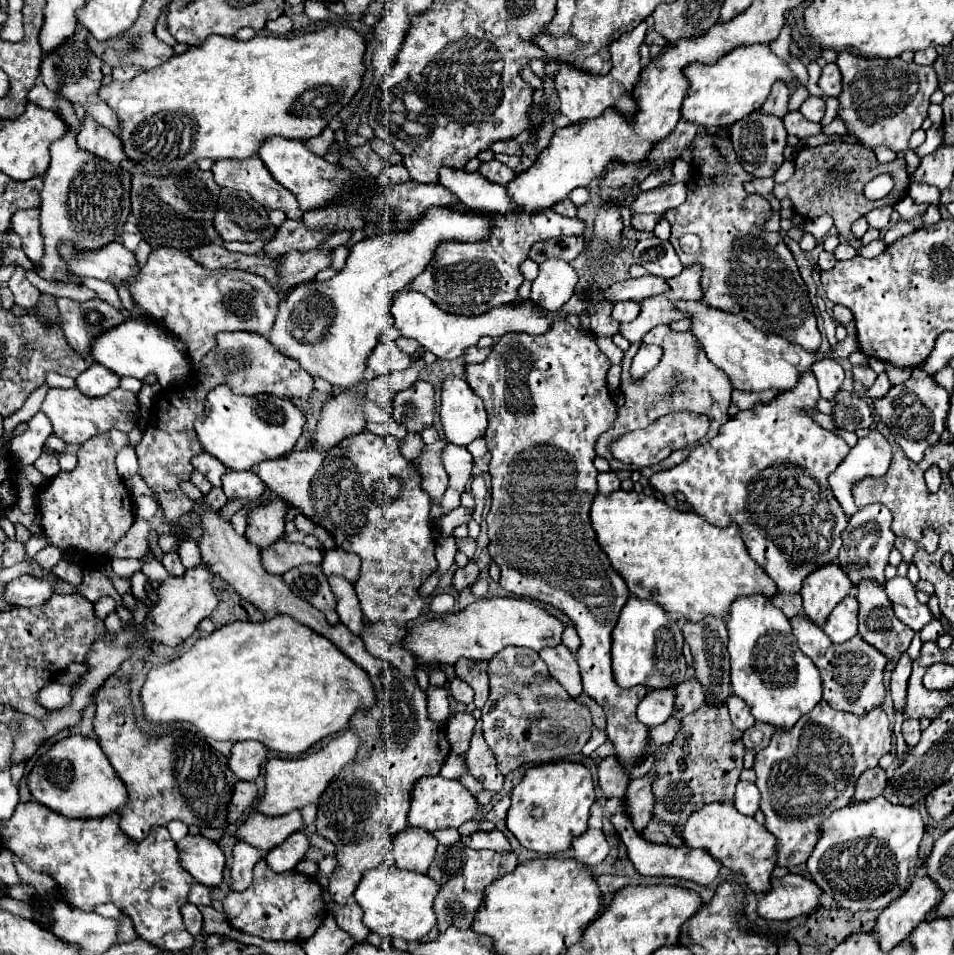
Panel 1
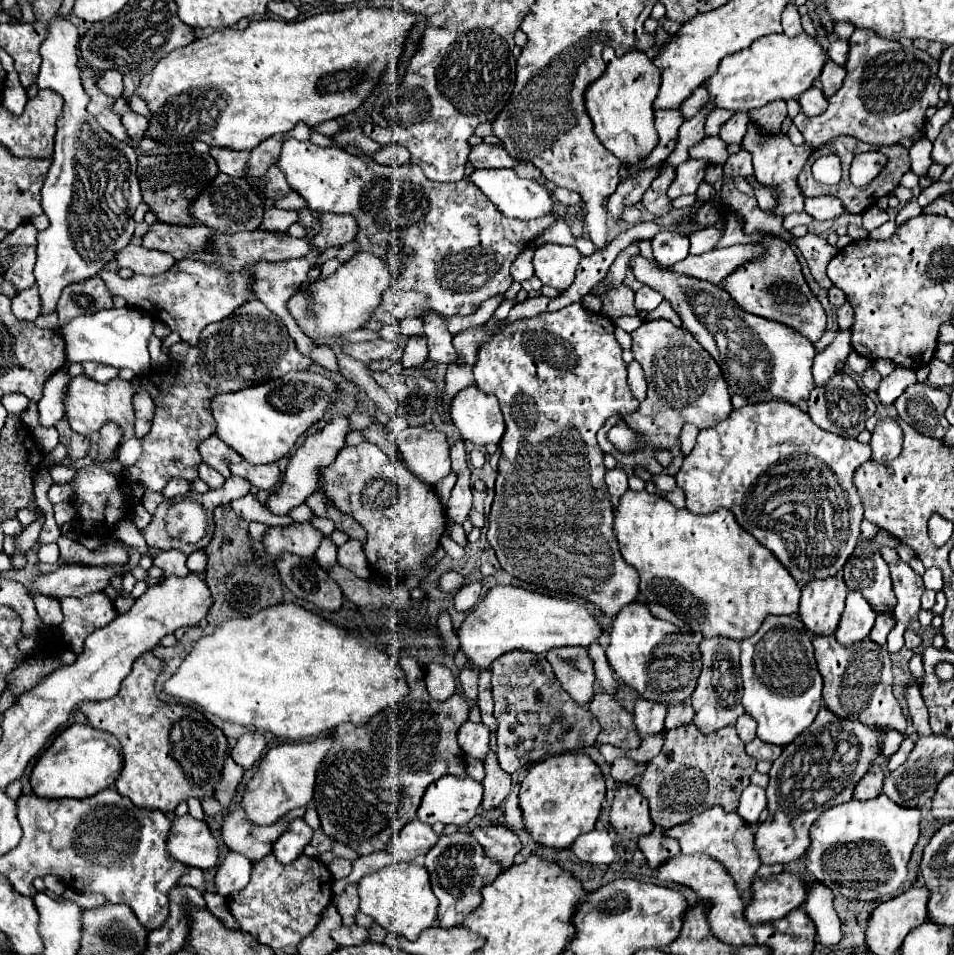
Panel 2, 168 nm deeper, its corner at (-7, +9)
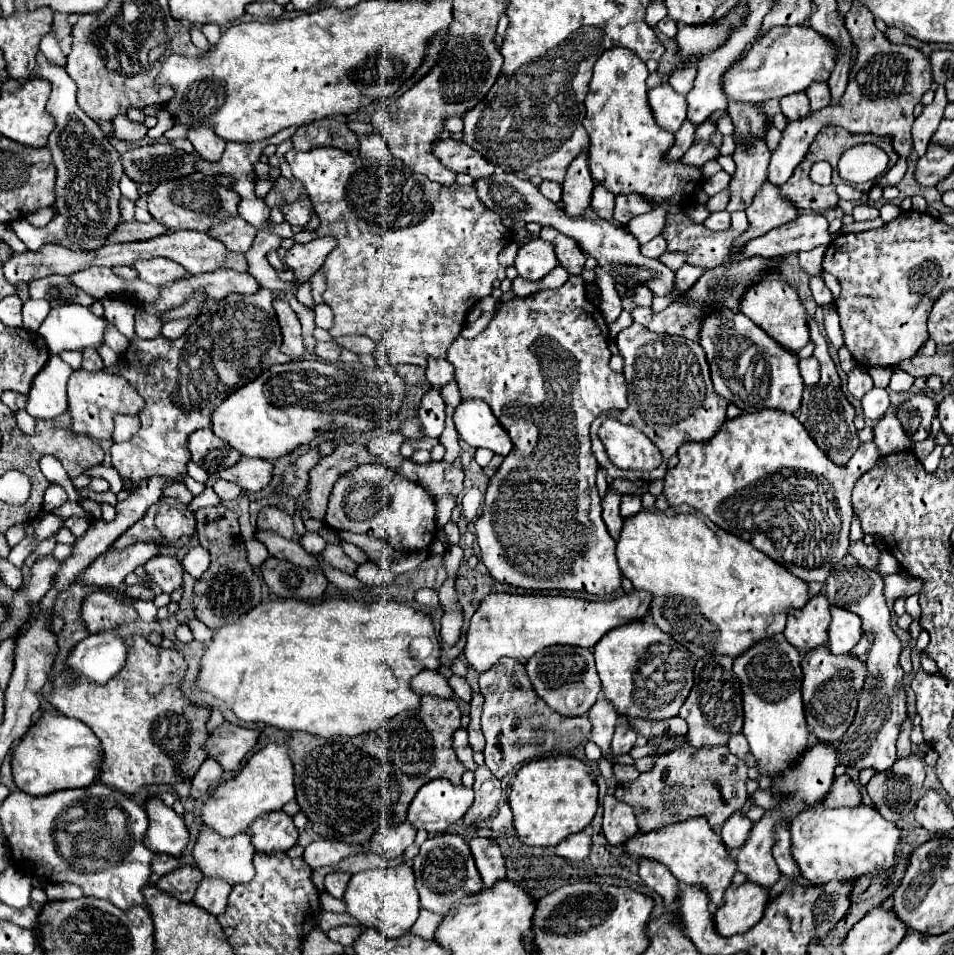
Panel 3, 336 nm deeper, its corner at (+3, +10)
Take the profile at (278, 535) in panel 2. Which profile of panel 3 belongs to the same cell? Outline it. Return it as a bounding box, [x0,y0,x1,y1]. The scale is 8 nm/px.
[257,508,299,540]

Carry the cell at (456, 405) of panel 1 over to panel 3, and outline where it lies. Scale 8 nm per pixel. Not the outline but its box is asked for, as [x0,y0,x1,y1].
[453,398,513,456]

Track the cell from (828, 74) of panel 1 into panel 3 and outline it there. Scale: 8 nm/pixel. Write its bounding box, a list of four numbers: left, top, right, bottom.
[805,80,831,110]

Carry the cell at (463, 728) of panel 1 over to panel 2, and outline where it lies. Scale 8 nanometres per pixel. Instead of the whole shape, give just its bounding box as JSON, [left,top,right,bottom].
[459,721,489,761]

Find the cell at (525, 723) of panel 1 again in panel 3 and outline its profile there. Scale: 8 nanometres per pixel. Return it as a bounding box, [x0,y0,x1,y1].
[479,660,591,778]

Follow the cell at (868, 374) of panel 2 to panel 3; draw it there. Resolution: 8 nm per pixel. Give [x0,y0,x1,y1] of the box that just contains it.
[847,366,873,398]

